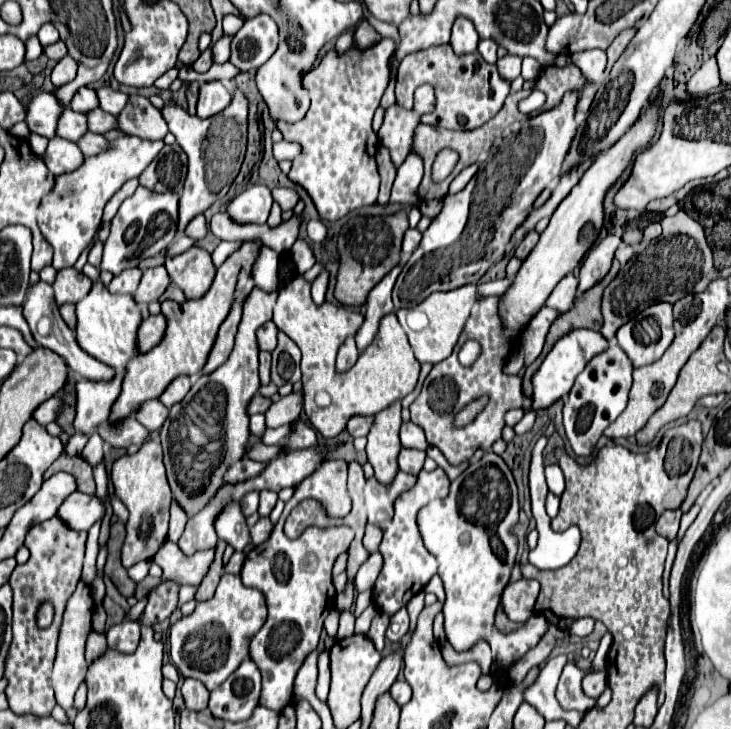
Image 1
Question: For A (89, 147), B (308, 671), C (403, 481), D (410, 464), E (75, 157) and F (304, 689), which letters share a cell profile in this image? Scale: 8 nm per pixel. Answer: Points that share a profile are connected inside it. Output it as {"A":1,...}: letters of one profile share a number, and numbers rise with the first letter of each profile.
{"A":1,"B":2,"C":3,"D":4,"E":5,"F":2}

